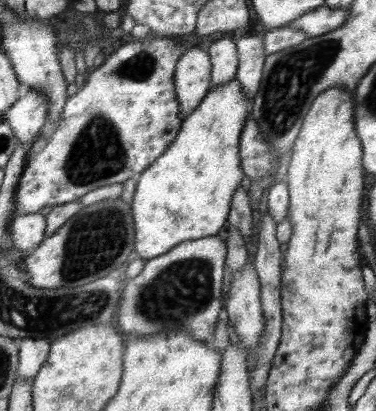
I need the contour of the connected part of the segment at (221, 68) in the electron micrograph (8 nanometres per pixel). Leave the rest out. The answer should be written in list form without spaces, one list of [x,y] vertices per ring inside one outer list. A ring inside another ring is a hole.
[[[229,38],[217,40],[215,44],[211,44],[211,48],[207,48],[207,52],[213,62],[211,86],[221,86],[236,78],[238,70],[236,40]]]

